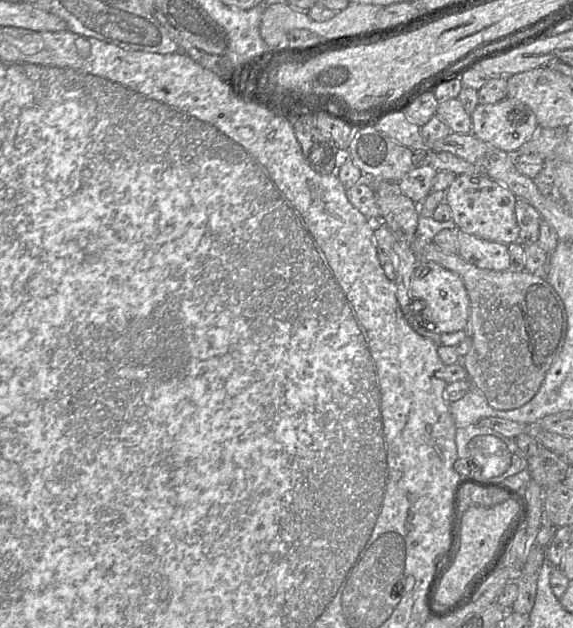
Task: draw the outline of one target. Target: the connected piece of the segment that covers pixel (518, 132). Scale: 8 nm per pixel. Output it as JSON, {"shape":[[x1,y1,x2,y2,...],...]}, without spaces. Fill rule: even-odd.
{"shape":[[506,97,493,104,477,104,470,118,473,135,507,153,516,153,539,129,536,116,531,108,514,98]]}

